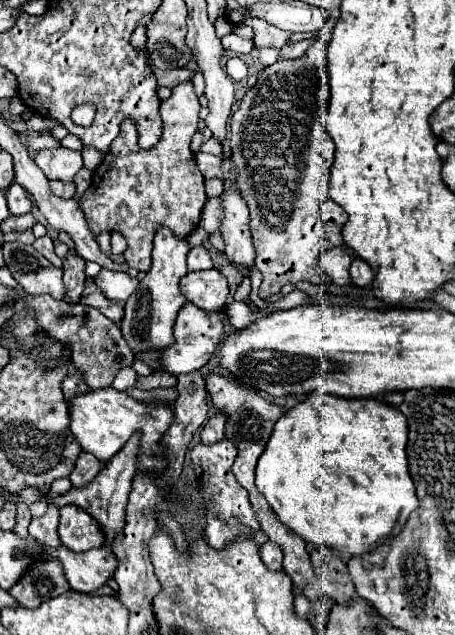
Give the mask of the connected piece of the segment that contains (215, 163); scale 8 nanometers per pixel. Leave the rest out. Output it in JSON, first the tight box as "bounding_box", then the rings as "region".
{"bounding_box":[195,152,221,178],"region":[[[199,152],[195,156],[195,160],[197,160],[197,166],[205,178],[219,178],[221,176],[221,158],[219,156],[209,156],[209,154]]]}

